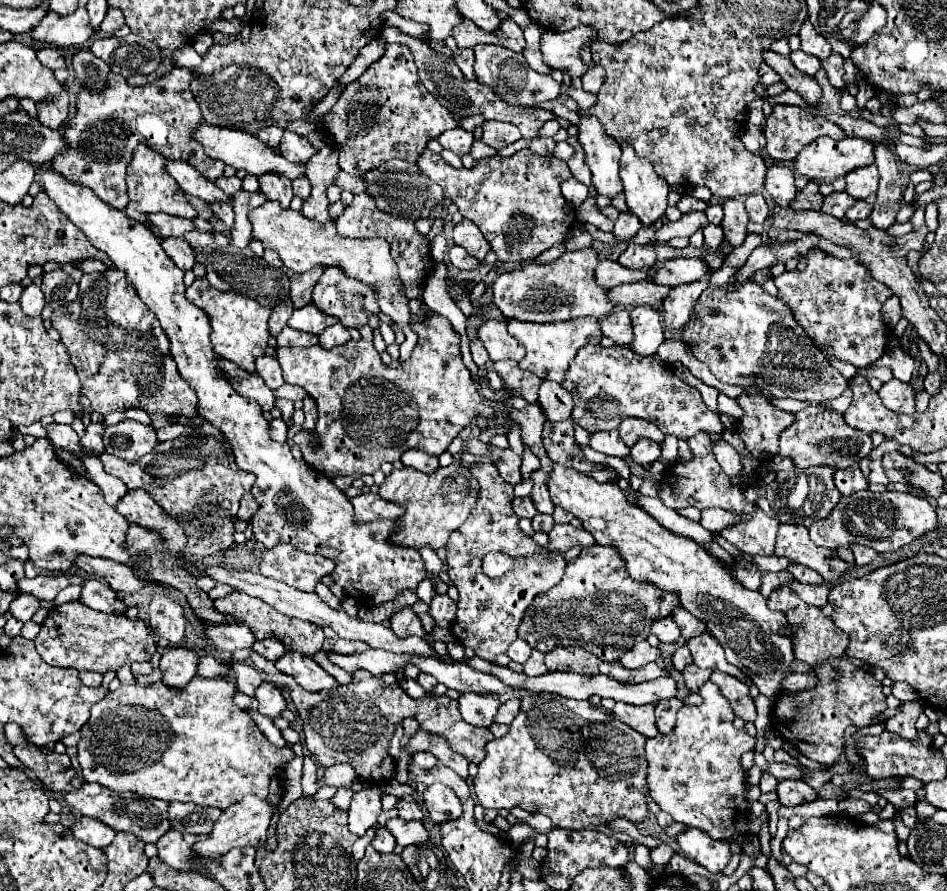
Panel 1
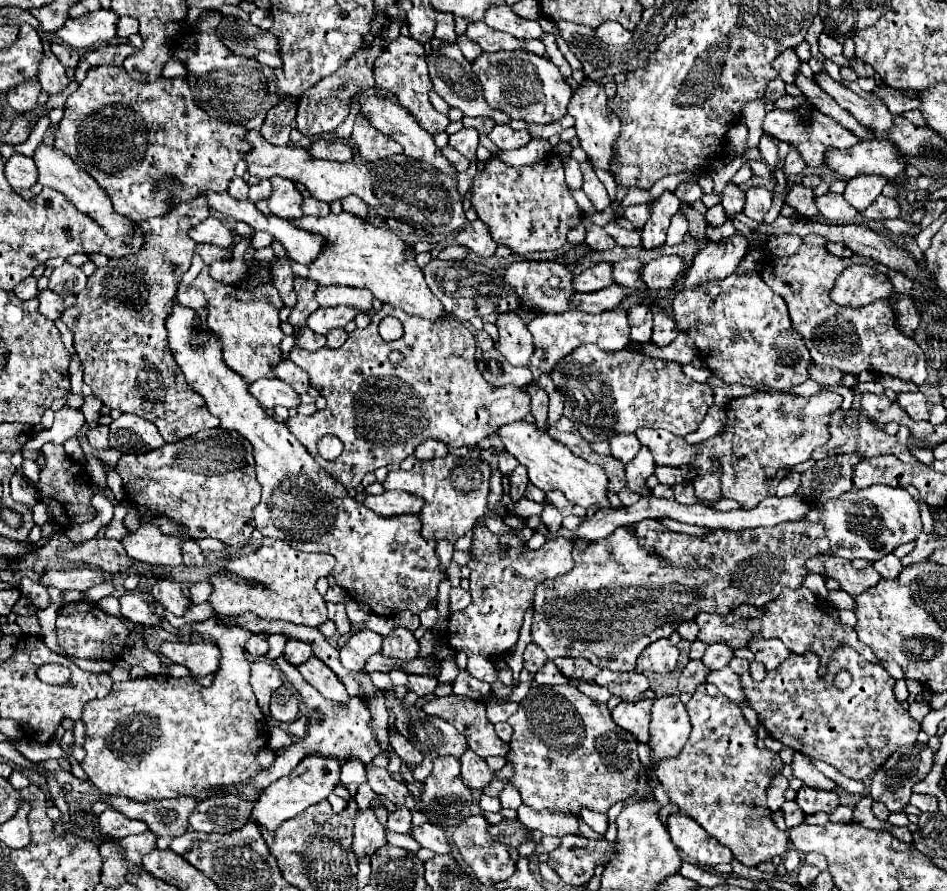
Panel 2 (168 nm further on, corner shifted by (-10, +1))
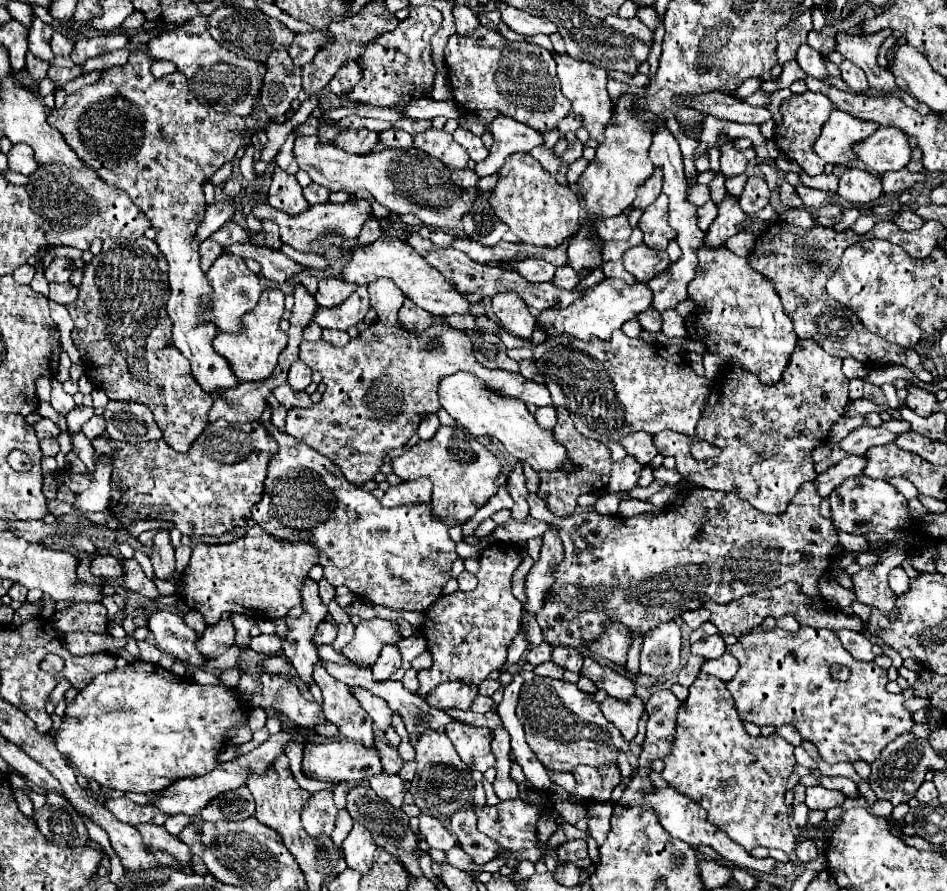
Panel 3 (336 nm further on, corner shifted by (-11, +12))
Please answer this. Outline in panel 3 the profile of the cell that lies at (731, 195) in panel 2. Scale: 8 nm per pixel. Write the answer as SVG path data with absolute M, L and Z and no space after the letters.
M732 140L724 142L720 146L720 166L722 166L722 174L726 178L730 176L736 176L736 174L742 174L750 162L750 158L756 158L756 152L754 148L748 148L748 150L736 150L732 146Z

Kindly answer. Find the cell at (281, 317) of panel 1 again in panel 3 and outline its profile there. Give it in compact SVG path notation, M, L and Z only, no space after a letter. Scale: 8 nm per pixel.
M262 220L262 232L256 234L254 238L250 238L250 242L256 246L268 246L274 250L278 250L282 246L280 236L278 236L278 226L272 220Z

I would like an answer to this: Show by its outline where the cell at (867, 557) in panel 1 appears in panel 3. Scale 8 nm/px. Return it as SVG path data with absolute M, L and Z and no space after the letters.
M898 566L898 568L894 568L894 570L890 572L888 584L890 584L890 588L892 588L896 594L904 594L904 592L908 592L910 578L908 578L908 574L904 572L904 568Z

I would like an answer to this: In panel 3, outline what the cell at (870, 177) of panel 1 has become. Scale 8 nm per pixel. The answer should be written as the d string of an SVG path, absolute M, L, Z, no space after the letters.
M850 168L840 178L838 194L852 202L852 204L868 204L874 202L882 194L882 182L880 176L870 174L866 170Z

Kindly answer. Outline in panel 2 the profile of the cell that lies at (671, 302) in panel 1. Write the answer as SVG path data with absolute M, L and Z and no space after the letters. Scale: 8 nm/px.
M733 235L721 239L719 243L709 241L707 247L695 255L691 267L685 273L683 287L697 287L713 279L725 279L731 275L743 255L747 253L747 239L743 235Z

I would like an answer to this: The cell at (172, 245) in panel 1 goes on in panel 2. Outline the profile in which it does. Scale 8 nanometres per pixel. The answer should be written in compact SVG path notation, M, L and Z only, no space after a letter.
M197 243L197 245L195 245L195 253L197 253L199 257L203 257L205 265L211 265L211 263L217 261L217 259L231 259L231 257L229 257L229 255L231 255L231 249L217 247L217 245L213 245L213 243Z

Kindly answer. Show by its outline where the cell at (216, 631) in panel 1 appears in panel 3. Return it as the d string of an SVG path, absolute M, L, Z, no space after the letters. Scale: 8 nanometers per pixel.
M274 634L274 636L256 636L250 640L250 648L258 654L266 654L266 656L274 656L282 652L282 640Z

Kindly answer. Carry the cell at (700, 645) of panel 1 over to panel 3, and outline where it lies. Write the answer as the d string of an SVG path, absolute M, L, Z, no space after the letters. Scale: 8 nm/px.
M714 634L714 636L708 636L704 640L694 642L690 646L690 650L692 650L692 654L702 656L704 660L712 660L712 658L720 658L726 652L726 644L724 644L720 634Z

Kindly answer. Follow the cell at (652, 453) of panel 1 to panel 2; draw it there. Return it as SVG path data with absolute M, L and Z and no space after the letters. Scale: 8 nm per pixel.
M641 447L641 451L635 455L635 459L625 465L627 487L637 493L637 491L645 485L647 477L653 475L655 467L657 467L657 465L653 463L653 455L649 455L649 449L647 449L647 447Z

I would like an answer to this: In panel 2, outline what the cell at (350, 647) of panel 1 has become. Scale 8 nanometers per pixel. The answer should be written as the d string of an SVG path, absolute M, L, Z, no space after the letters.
M361 629L349 637L349 641L341 647L341 663L351 671L361 671L365 661L381 651L383 637L371 629Z

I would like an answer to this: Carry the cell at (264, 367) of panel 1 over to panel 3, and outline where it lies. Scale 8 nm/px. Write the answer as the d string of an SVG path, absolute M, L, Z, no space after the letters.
M296 362L296 364L290 368L288 384L290 384L294 390L304 390L310 382L312 382L312 370L310 370L304 362Z

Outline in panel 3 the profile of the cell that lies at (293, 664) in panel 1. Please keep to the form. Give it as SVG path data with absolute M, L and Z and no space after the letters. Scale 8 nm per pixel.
M322 664L314 668L314 680L322 690L322 710L324 716L336 724L342 736L362 742L368 748L374 746L372 742L372 718L368 712L358 704L358 700L350 694L350 688L338 680L334 680Z

